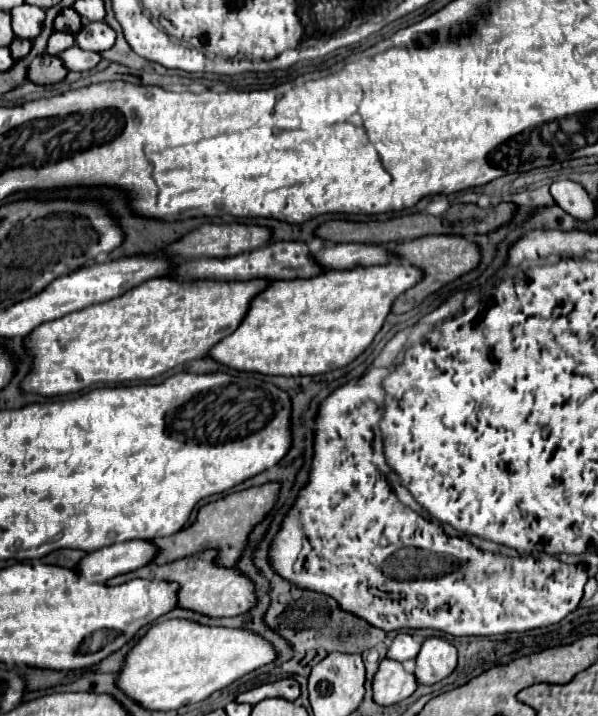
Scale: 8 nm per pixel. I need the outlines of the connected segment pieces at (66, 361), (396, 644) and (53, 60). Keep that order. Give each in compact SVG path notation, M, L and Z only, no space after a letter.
M159 277L155 281L145 281L143 285L137 285L123 297L115 297L111 301L91 305L79 313L71 313L57 321L43 323L23 339L25 349L33 357L33 365L27 377L21 381L21 391L51 397L81 391L93 383L123 383L159 377L177 365L205 357L215 343L231 335L243 321L251 299L265 287L267 287L265 279L229 281L229 283L225 281L179 283L167 277Z
M399 633L393 639L393 643L391 643L389 651L387 651L387 657L395 659L395 661L407 661L407 659L415 659L417 653L419 653L419 649L421 649L419 643L415 643L411 635Z
M53 55L33 57L27 67L27 79L35 85L59 83L65 75L67 75L67 69L59 61L59 57L53 57Z

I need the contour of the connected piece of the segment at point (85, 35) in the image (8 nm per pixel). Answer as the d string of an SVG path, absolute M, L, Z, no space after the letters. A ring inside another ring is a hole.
M97 21L97 23L85 23L81 27L81 31L75 35L75 45L87 51L105 51L111 49L115 43L115 31L105 23L105 21Z

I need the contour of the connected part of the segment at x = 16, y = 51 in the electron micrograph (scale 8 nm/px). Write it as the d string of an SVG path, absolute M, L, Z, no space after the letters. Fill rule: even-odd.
M15 37L11 41L11 45L9 45L9 51L11 51L11 57L13 59L23 59L31 51L31 41L21 39L21 37Z

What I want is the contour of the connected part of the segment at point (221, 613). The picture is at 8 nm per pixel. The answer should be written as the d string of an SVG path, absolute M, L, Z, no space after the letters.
M199 553L193 559L179 559L167 565L145 565L141 569L129 571L125 575L117 575L115 579L109 579L105 585L121 585L129 579L161 579L167 583L177 583L177 607L195 611L199 615L207 617L233 617L247 613L255 605L255 593L253 593L253 583L239 575L235 569L221 569L211 561L211 553Z

